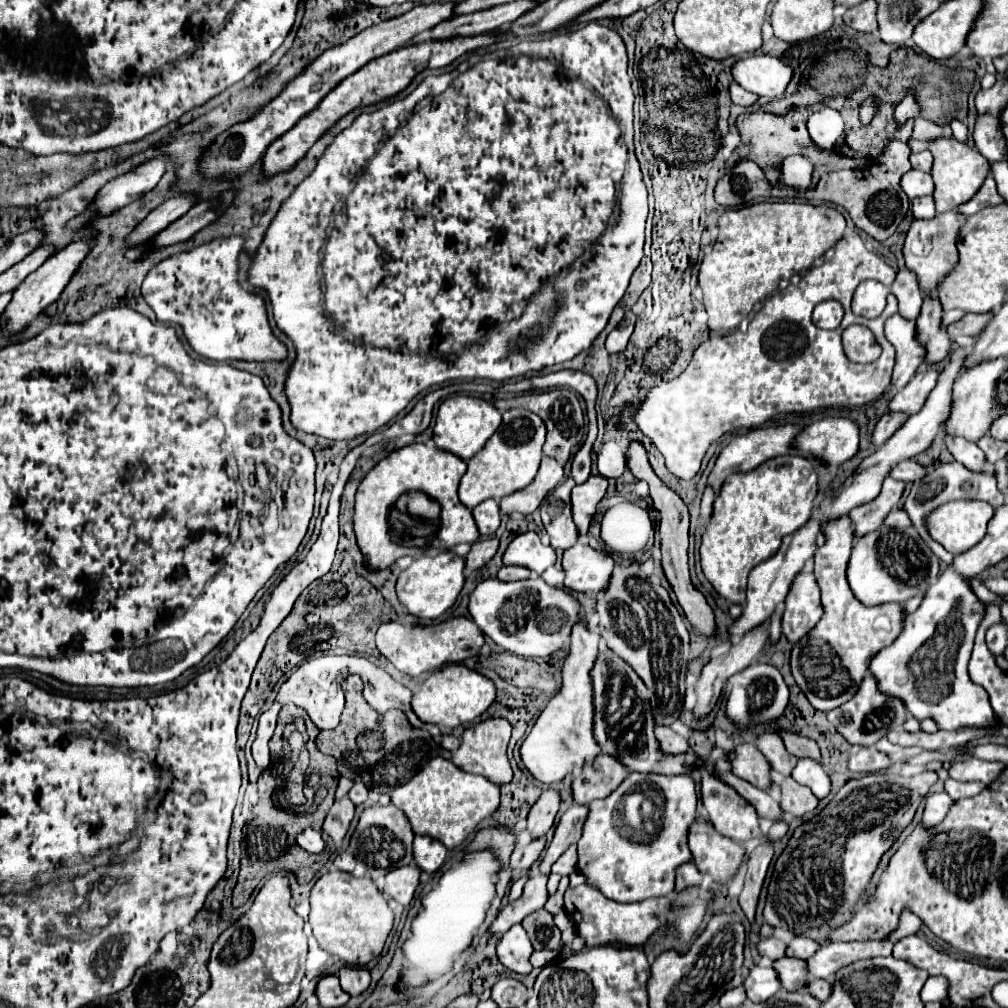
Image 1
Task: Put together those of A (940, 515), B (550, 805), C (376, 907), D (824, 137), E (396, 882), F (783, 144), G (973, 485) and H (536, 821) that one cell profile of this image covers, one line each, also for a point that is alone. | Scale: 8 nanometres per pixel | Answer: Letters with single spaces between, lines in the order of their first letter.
A
B H
C
D
E
F
G

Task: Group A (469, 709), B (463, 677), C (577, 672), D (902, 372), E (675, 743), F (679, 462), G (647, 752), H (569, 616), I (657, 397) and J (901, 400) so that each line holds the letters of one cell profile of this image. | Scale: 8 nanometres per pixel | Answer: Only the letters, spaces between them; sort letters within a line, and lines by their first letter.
A B
C
D
E
F I
G
H
J

